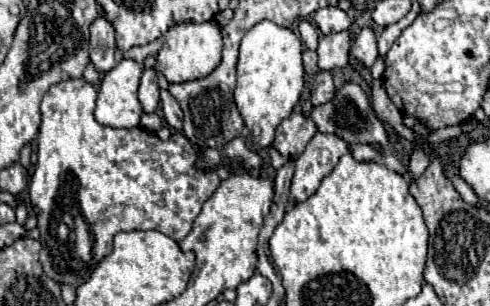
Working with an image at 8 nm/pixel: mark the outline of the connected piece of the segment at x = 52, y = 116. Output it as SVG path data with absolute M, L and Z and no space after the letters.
M82 78L58 82L58 84L54 84L46 92L46 96L42 100L42 106L40 106L40 110L42 110L42 122L40 122L40 132L38 132L38 164L36 164L34 174L32 174L32 180L30 180L30 204L32 204L32 208L36 212L36 218L38 218L38 230L40 230L40 238L38 240L42 244L40 262L42 262L44 274L48 278L52 278L54 282L58 282L60 286L62 284L68 284L72 288L78 288L80 284L84 284L90 278L90 274L94 272L94 268L112 252L112 240L114 240L114 234L118 234L118 232L128 232L128 230L158 230L158 232L170 236L172 240L180 242L190 232L190 224L198 216L202 204L212 196L214 188L218 188L218 184L230 176L228 164L224 164L216 172L206 172L206 174L196 172L194 170L194 162L198 158L198 152L192 148L192 144L180 132L172 132L172 136L168 140L160 140L156 134L146 132L142 128L124 130L124 128L110 128L110 126L98 124L96 118L94 118L94 102L96 102L96 96L98 96L96 88L92 84L88 84L88 82L84 82Z

